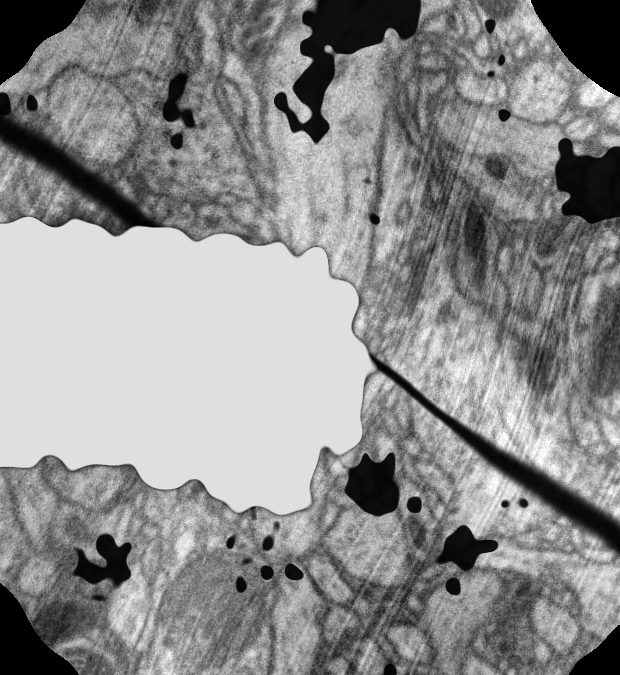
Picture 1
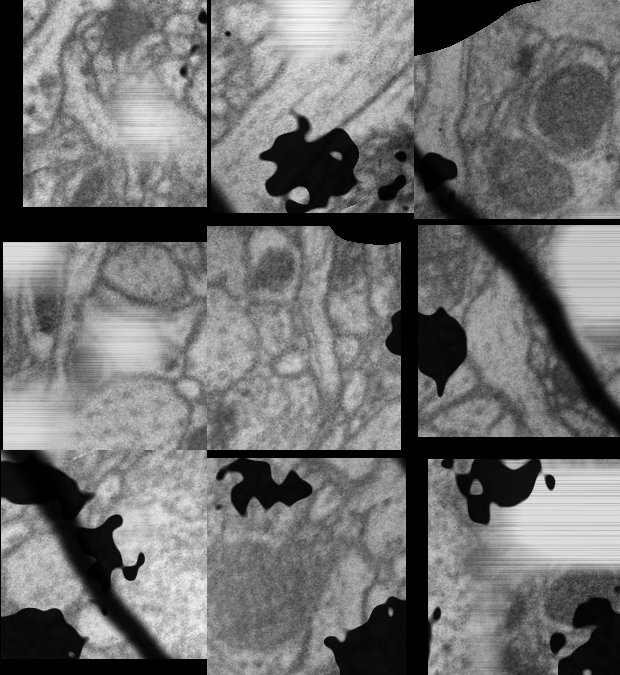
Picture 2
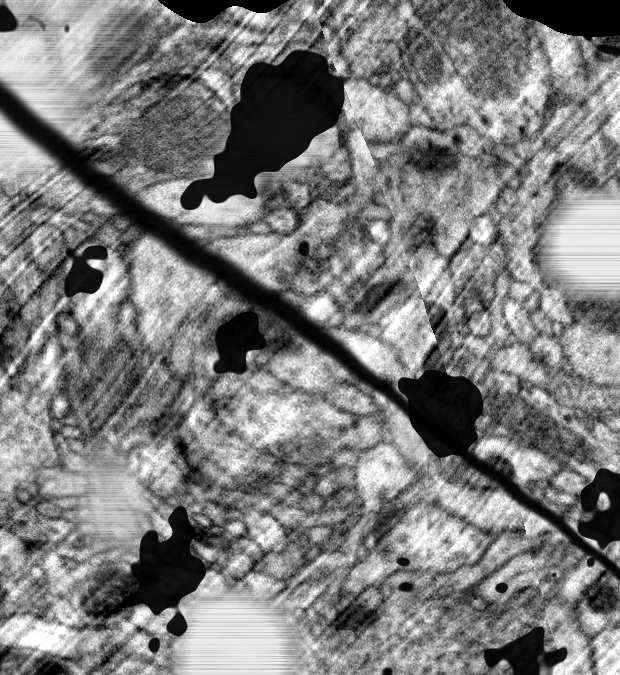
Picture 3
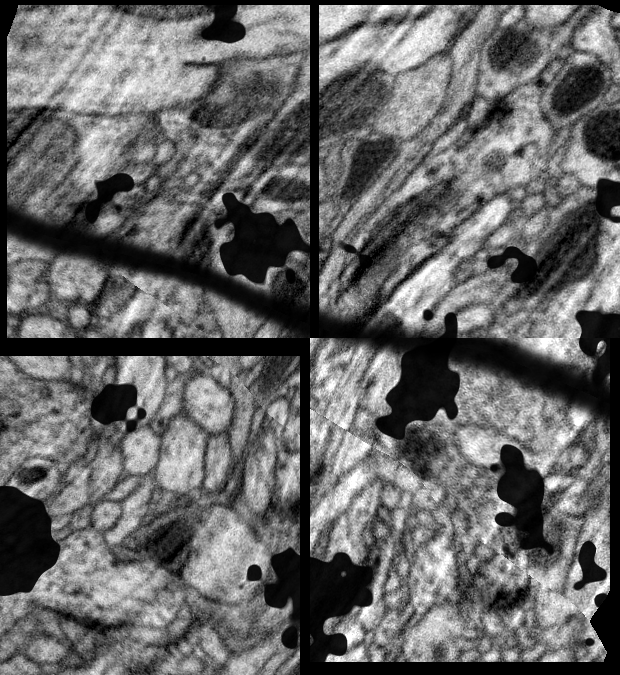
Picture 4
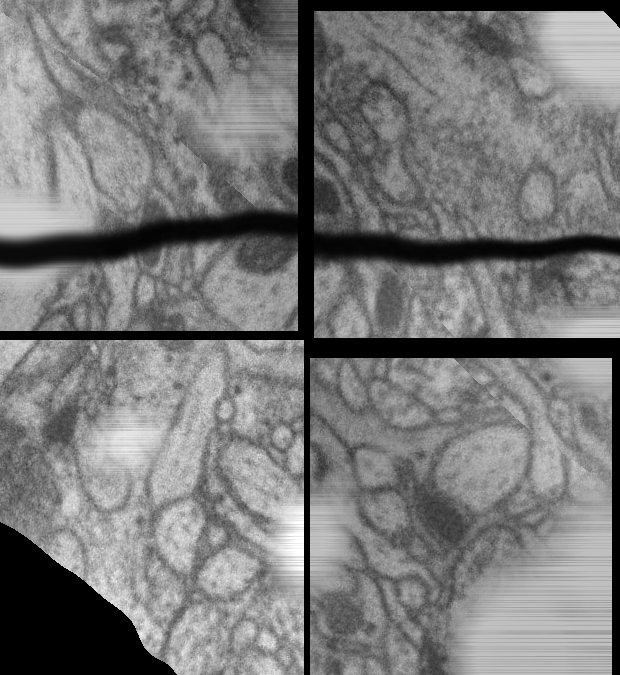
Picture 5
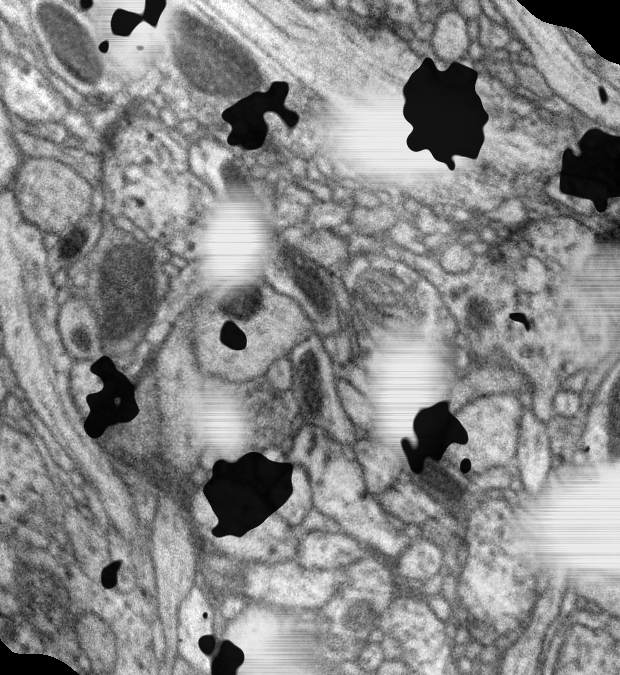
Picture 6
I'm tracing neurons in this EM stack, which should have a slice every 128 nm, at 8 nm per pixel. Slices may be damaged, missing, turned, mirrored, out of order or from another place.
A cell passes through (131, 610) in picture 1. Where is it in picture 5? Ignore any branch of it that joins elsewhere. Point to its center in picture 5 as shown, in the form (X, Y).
(226, 571)

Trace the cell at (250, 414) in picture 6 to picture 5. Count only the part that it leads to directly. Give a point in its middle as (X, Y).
(261, 403)

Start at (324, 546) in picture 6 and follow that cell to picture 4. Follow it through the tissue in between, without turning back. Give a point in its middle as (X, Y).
(142, 452)

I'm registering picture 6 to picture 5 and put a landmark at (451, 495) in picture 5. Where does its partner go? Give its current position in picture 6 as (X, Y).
(451, 472)

